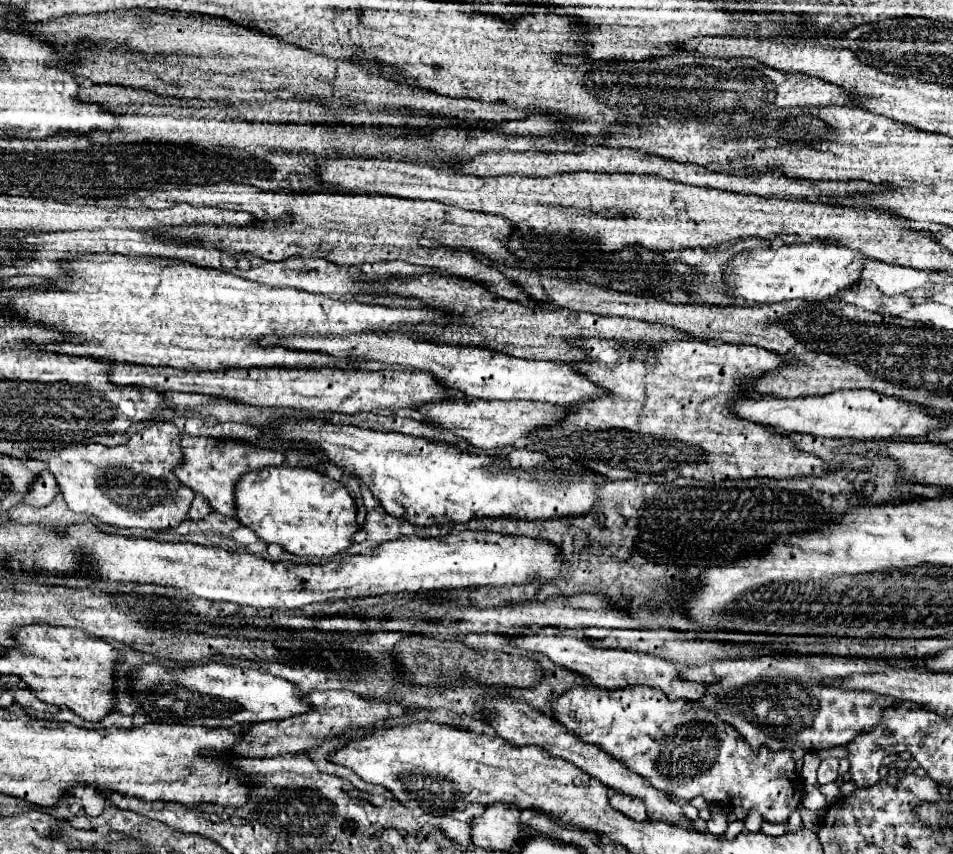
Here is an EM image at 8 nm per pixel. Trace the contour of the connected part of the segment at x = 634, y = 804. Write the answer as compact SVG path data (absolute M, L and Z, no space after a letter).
M614 795L614 797L610 797L610 805L616 809L616 811L620 811L620 813L624 813L626 817L630 817L630 819L634 819L634 821L646 821L646 809L644 809L644 803L640 801L640 799L636 799L636 797L628 797L628 795Z

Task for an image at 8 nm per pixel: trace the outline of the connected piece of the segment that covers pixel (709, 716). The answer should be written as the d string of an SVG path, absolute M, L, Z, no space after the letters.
M572 687L552 703L552 715L560 723L564 723L566 729L576 733L584 743L594 743L602 749L608 749L608 753L622 761L630 771L642 775L652 787L666 795L688 801L694 797L704 797L708 803L714 803L726 811L758 811L768 823L786 823L790 813L796 811L802 801L802 795L796 793L798 777L794 771L792 751L770 751L768 747L760 747L760 751L754 753L748 741L744 741L744 737L740 737L740 733L732 729L732 725L724 725L724 721L720 721L716 713L692 705L692 701L688 699L668 701L660 689Z

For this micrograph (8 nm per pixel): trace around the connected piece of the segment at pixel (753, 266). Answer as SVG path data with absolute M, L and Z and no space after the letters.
M822 241L780 245L778 249L770 249L770 245L764 245L764 247L740 253L734 257L734 261L730 261L730 265L726 269L726 279L730 281L728 295L744 297L750 303L754 303L754 301L756 303L778 303L778 301L786 301L786 299L826 301L826 299L832 299L850 287L854 287L860 281L866 259L868 257L864 257L862 253L854 253L852 249L844 249L842 245L836 245L836 243L824 245Z

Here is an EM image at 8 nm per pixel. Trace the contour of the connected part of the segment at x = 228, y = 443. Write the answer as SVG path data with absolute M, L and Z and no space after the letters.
M182 437L182 453L184 463L176 469L176 477L196 493L202 493L214 511L236 517L236 481L244 477L244 473L268 467L268 465L284 465L286 457L274 449L256 449L256 445L248 445L248 441L232 441L232 439L212 439L212 437Z

